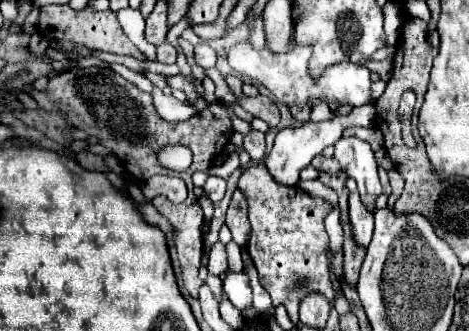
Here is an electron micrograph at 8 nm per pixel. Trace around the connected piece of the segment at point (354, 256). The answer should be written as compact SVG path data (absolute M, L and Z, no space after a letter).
M351 230L345 232L345 244L343 244L343 252L345 252L345 280L349 282L349 286L355 288L357 278L359 278L359 268L363 264L365 258L365 250L357 248L357 244L353 244L351 238Z

